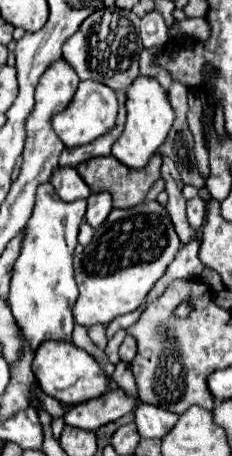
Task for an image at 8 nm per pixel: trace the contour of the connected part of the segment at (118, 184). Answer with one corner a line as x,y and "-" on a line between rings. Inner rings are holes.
154,154
148,162
148,167
144,167
144,171
132,171
130,167
124,167
124,163
120,163
116,157
108,155
108,157
88,159
88,161
80,163
76,167
76,171
82,175
84,183
90,187
92,193
110,191
112,197
114,197
114,207
130,209
130,207
134,207
134,205
144,201
144,195
148,193
148,189
160,178
160,173
154,173
154,171
160,171
161,165
161,155

